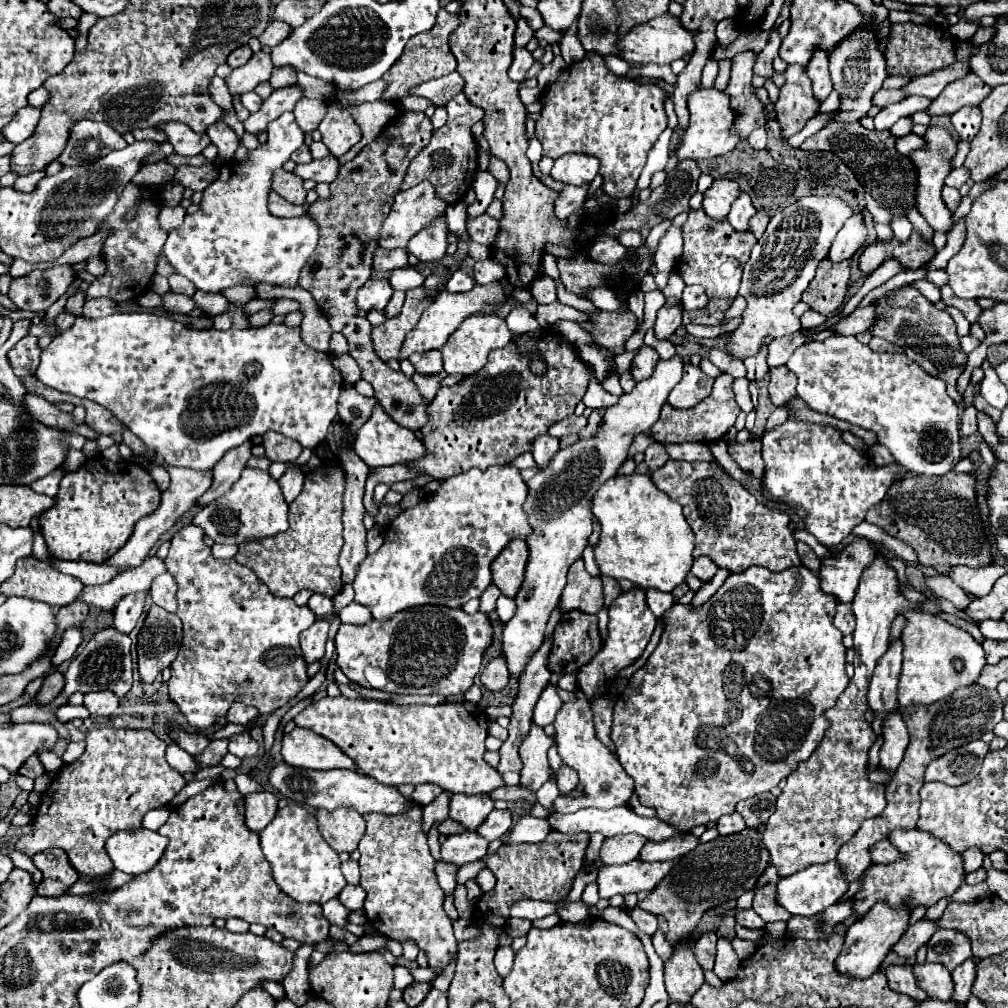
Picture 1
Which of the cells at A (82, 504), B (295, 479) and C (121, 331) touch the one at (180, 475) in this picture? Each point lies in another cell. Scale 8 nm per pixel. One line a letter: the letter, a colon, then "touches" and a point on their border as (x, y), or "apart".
A: touches (135, 526)
B: apart
C: touches (189, 468)

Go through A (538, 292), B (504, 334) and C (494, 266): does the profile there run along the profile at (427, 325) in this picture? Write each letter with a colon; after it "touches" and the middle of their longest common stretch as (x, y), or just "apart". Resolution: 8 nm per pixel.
A: apart
B: touches (461, 323)
C: touches (488, 283)

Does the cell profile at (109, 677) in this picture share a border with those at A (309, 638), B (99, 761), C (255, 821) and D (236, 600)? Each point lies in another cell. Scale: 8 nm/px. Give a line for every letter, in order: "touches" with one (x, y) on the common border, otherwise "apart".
A: apart
B: apart
C: apart
D: apart

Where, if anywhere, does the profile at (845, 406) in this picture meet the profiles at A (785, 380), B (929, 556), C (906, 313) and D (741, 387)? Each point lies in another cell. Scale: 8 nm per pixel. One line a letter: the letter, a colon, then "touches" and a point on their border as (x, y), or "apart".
A: touches (796, 378)
B: touches (943, 475)
C: touches (931, 375)
D: apart

